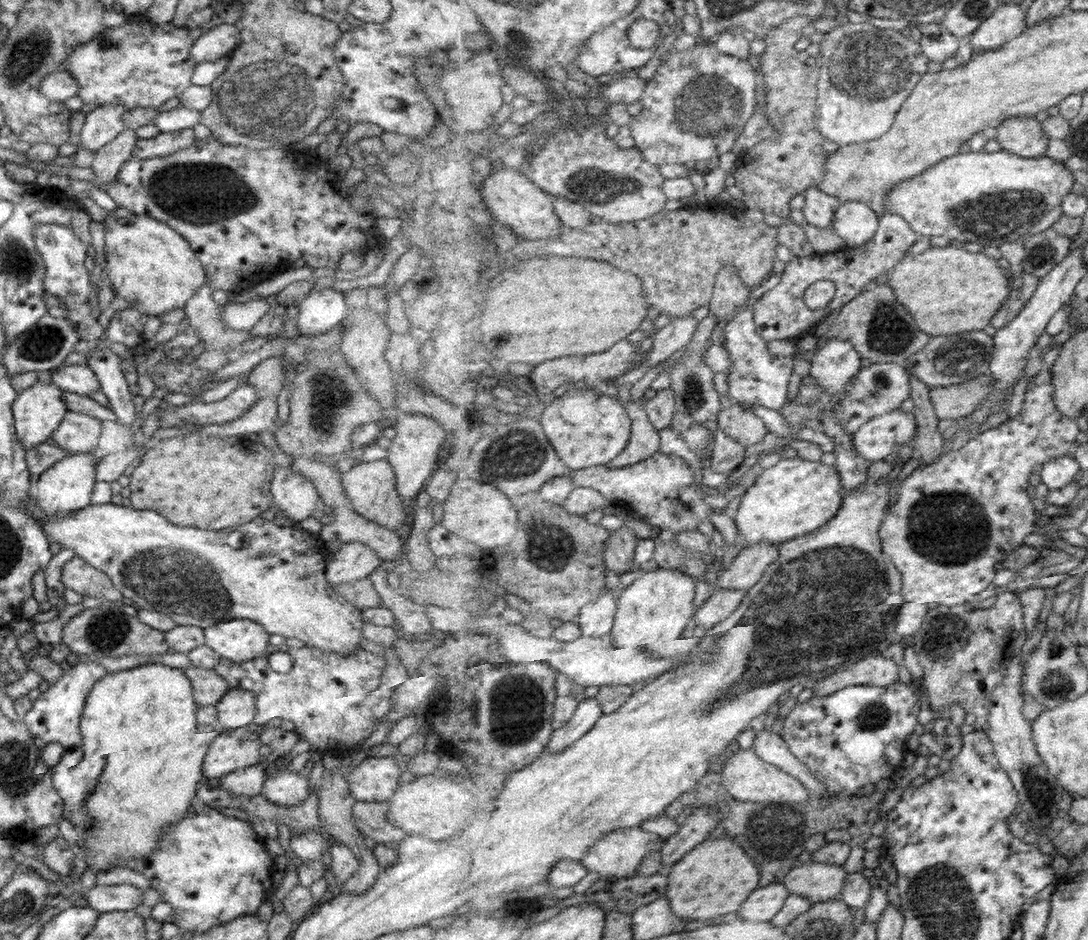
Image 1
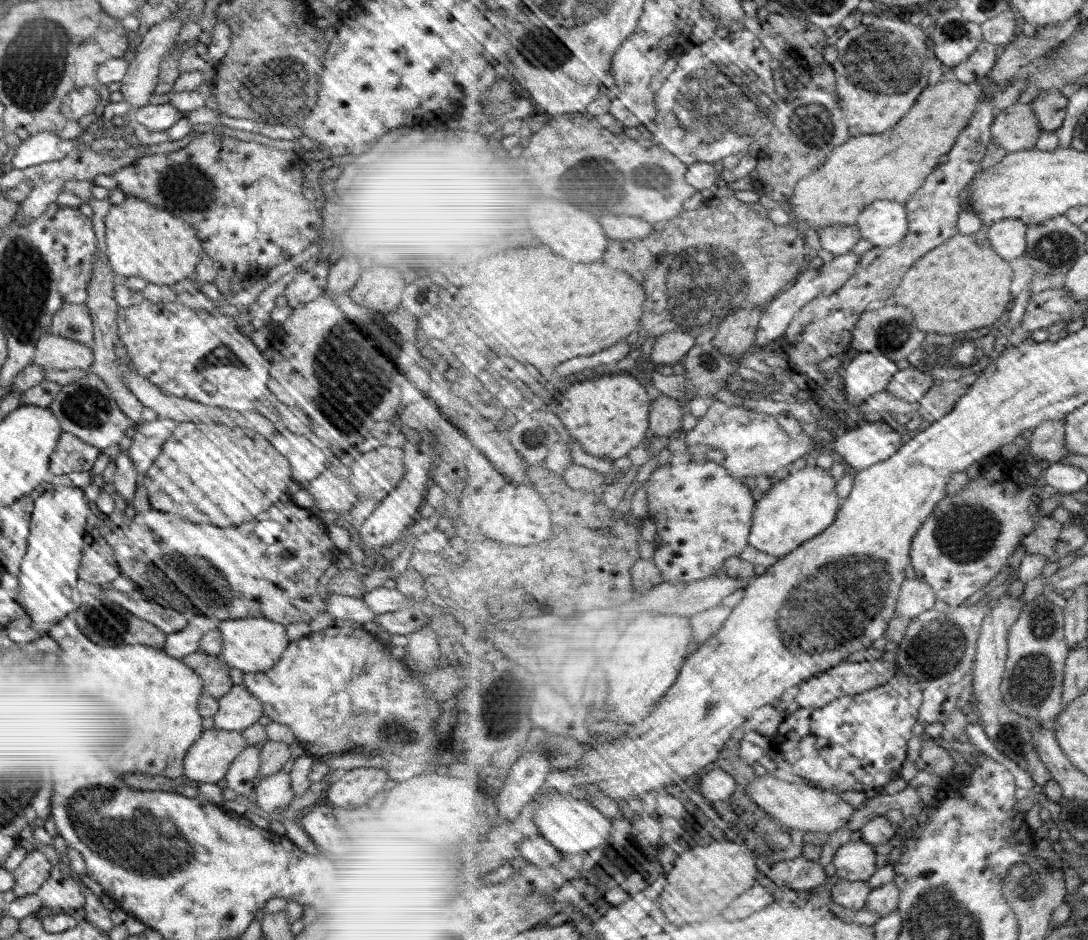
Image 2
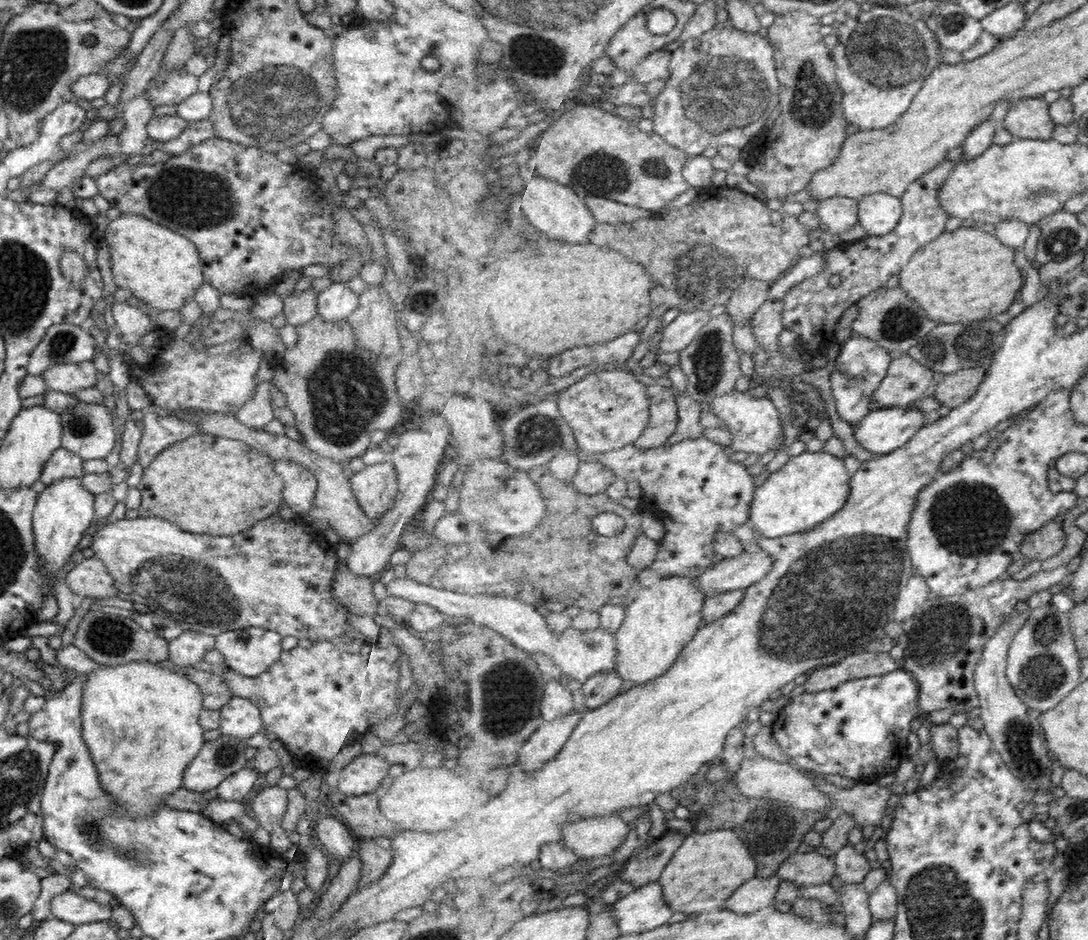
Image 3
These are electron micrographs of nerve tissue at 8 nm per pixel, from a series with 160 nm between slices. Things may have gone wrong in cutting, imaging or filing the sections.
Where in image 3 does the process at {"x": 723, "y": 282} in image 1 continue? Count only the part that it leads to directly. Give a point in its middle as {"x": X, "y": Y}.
{"x": 752, "y": 294}

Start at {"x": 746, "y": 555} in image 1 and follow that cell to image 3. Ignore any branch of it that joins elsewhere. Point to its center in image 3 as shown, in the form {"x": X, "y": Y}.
{"x": 726, "y": 575}

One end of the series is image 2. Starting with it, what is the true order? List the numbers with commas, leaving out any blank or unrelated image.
2, 3, 1

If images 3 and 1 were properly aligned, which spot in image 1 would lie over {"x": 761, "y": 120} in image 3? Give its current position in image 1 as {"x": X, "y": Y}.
{"x": 745, "y": 132}

